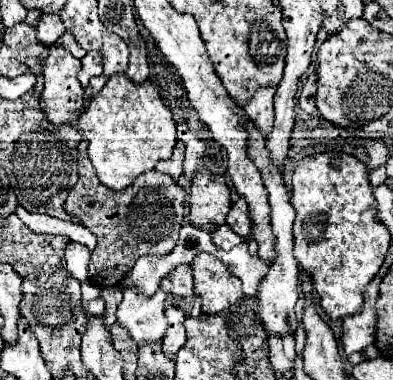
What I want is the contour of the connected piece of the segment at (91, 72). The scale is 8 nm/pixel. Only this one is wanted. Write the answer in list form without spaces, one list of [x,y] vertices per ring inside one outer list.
[[[90,51],[80,61],[82,61],[82,69],[78,73],[78,79],[80,79],[82,87],[88,87],[90,77],[102,75],[102,57],[98,55],[98,51]]]

